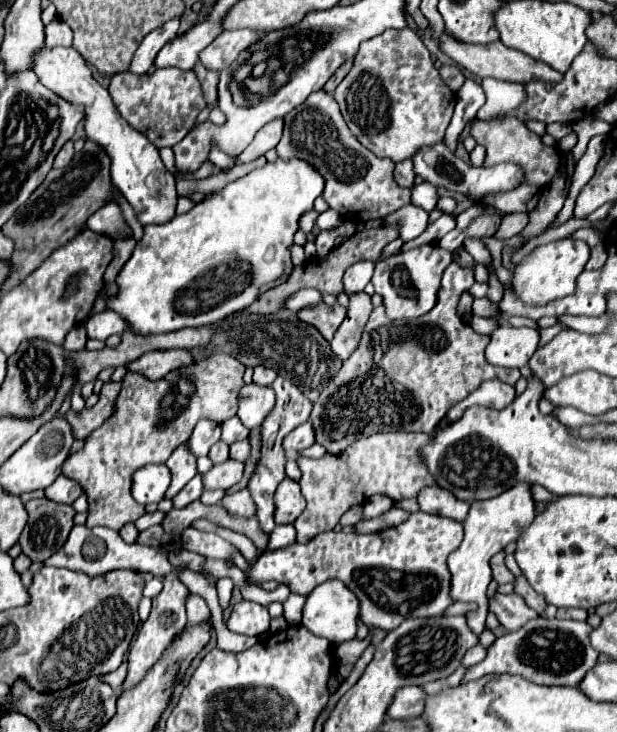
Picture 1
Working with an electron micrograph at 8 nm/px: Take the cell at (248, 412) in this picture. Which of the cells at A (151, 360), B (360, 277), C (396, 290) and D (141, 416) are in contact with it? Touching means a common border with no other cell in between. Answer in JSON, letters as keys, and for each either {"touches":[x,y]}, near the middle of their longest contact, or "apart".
{"A":"apart","B":"apart","C":"apart","D":{"touches":[237,400]}}

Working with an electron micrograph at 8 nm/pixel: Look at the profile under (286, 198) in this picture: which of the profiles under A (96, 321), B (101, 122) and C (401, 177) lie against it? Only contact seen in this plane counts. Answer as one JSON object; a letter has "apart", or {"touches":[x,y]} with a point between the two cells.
{"A":{"touches":[120,315]},"B":{"touches":[160,223]},"C":"apart"}

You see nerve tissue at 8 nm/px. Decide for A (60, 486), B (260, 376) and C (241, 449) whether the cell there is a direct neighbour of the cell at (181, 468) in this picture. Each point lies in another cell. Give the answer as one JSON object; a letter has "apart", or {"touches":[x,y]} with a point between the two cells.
{"A":"apart","B":"apart","C":"apart"}

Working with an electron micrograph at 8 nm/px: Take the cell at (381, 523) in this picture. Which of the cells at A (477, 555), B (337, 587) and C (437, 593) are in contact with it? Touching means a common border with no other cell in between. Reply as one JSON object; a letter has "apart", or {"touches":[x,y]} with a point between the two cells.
{"A":"apart","B":"apart","C":{"touches":[384,529]}}

